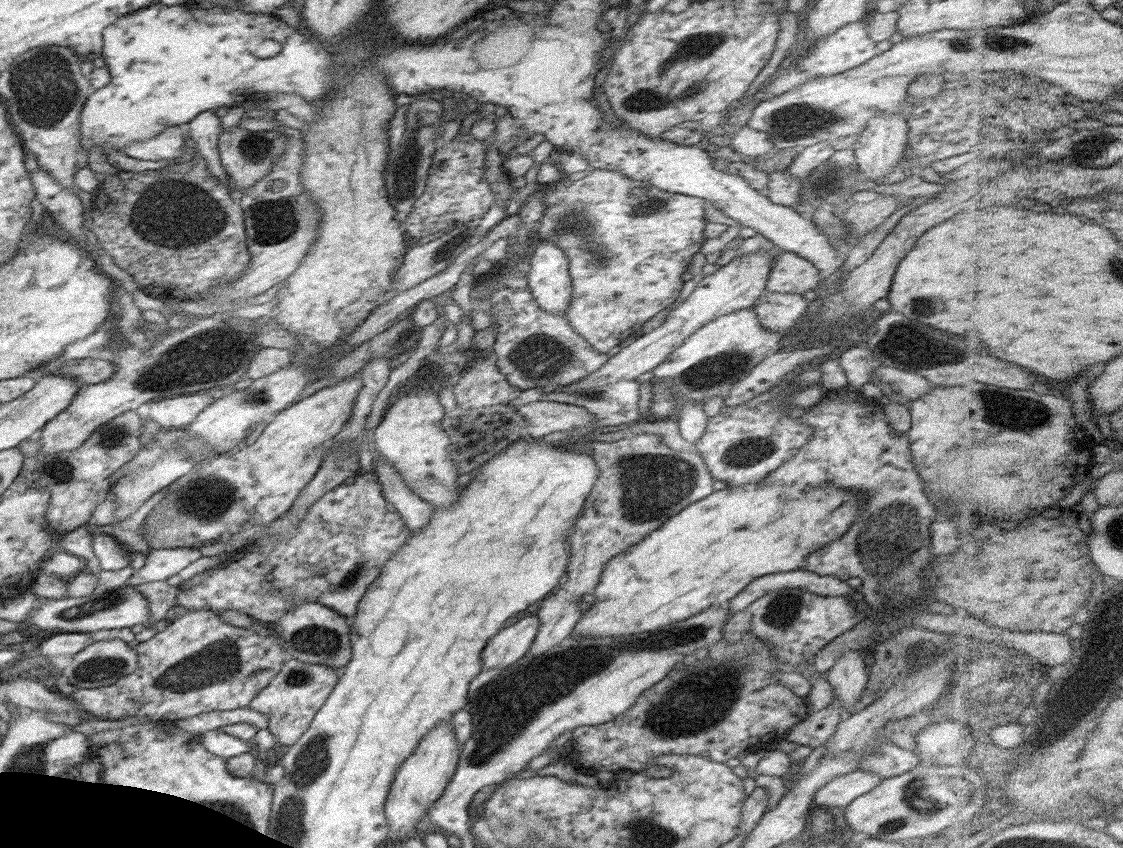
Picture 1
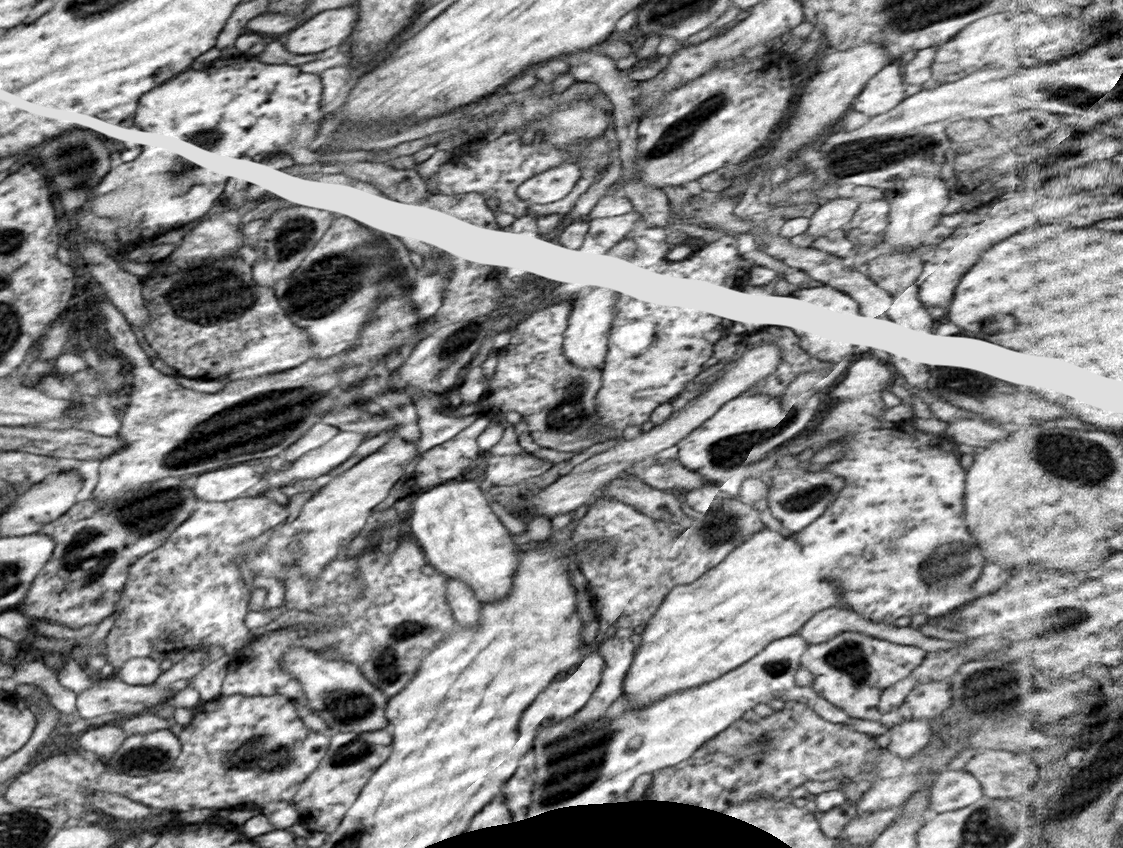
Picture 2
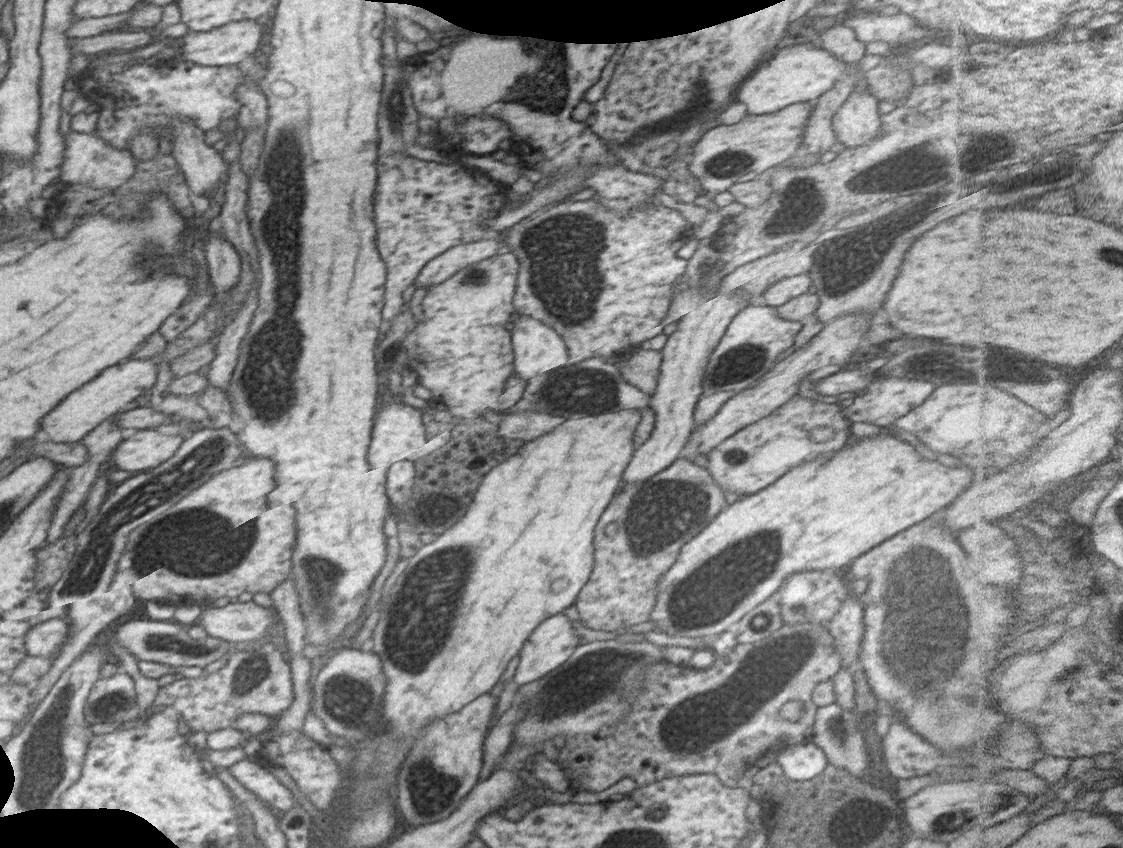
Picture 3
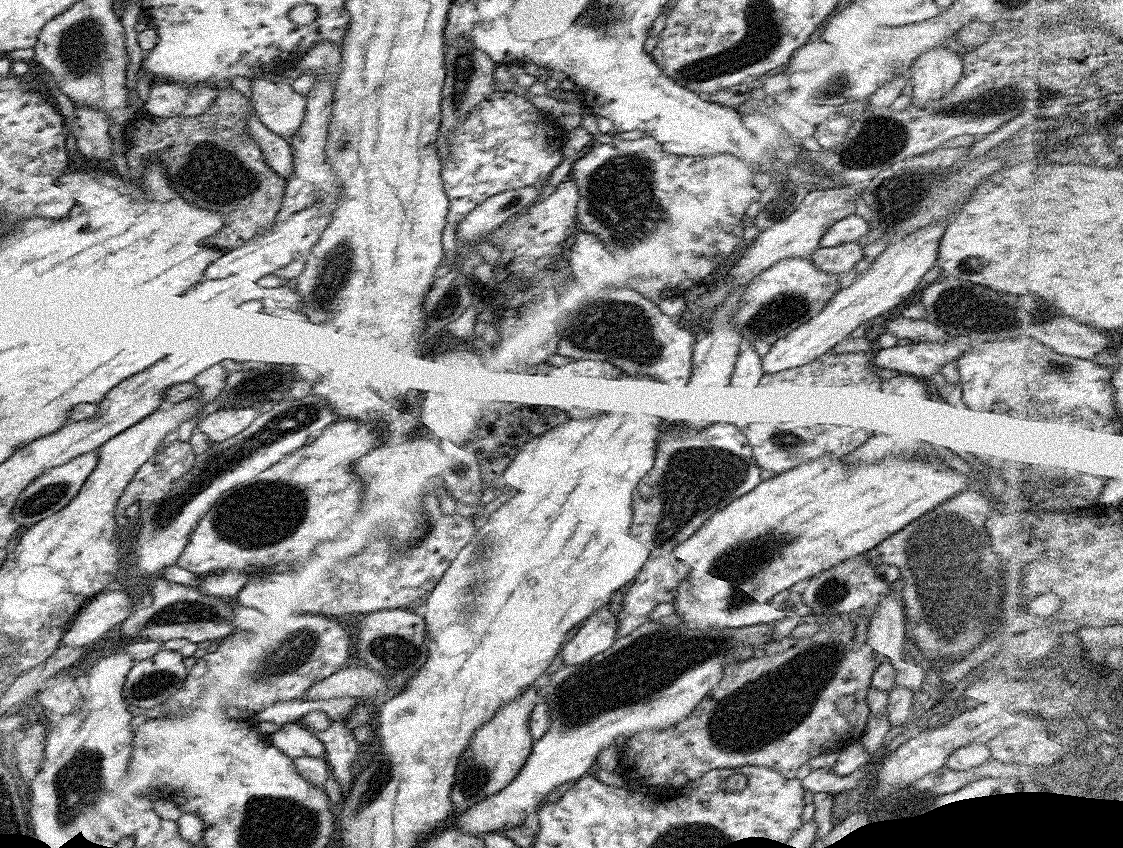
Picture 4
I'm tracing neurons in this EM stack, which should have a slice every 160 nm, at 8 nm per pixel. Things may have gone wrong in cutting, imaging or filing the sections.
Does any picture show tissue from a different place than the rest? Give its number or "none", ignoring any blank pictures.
none

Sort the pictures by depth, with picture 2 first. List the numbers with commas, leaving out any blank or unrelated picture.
2, 1, 4, 3

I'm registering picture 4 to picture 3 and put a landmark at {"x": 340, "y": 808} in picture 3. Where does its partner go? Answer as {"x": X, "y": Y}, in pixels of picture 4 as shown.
{"x": 388, "y": 769}

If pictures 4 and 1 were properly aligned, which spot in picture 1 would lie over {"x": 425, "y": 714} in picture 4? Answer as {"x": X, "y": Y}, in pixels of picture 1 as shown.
{"x": 354, "y": 715}

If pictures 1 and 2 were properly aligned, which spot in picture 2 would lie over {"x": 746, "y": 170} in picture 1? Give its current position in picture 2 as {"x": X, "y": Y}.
{"x": 782, "y": 209}

